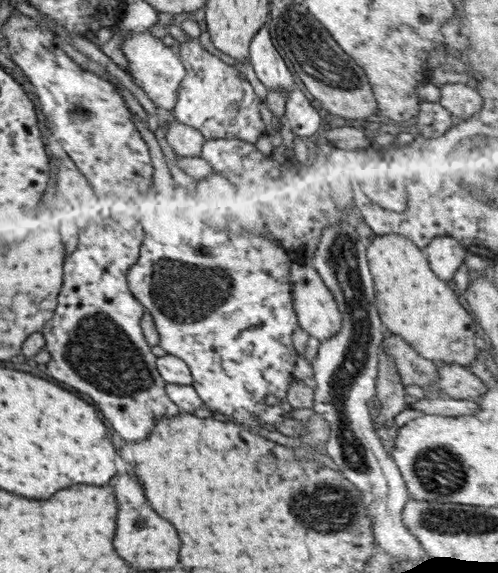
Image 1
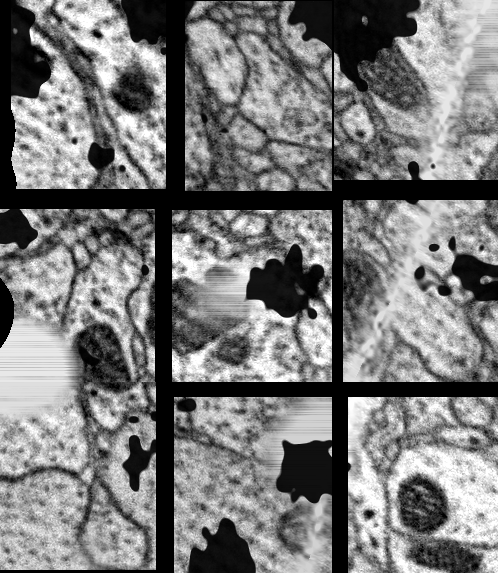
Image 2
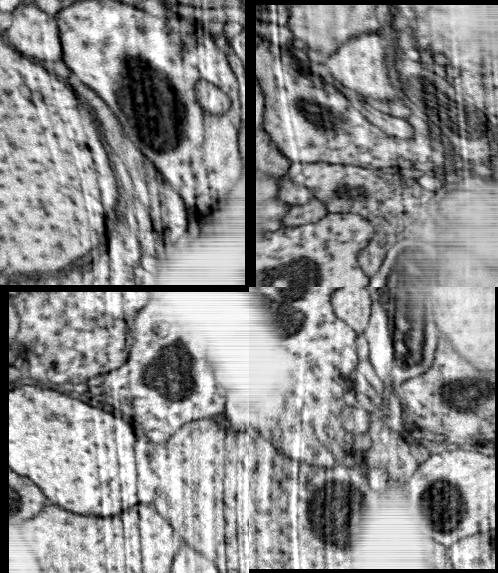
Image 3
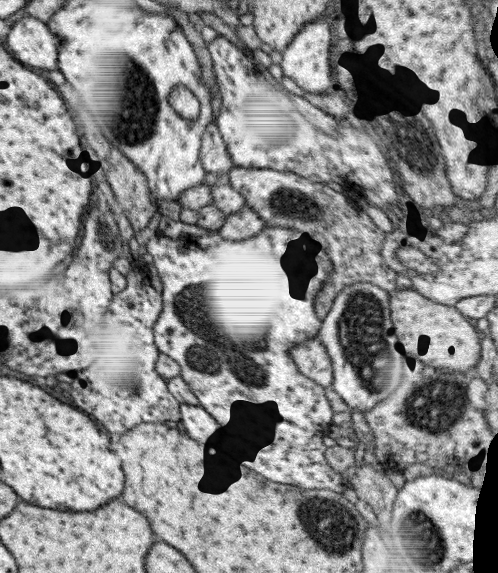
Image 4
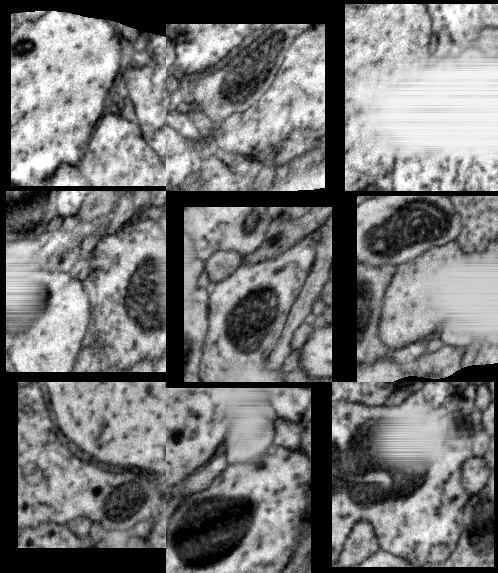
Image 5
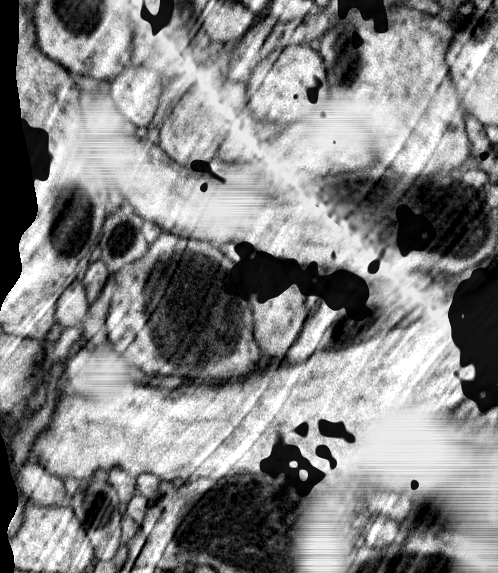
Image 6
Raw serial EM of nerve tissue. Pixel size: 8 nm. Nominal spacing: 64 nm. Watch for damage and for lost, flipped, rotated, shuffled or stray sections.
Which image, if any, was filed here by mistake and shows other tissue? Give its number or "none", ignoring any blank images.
6

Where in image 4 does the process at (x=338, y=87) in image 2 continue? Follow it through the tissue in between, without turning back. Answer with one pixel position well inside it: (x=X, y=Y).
(x=306, y=63)

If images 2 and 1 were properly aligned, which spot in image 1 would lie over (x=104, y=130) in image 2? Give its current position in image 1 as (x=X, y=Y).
(x=51, y=141)

